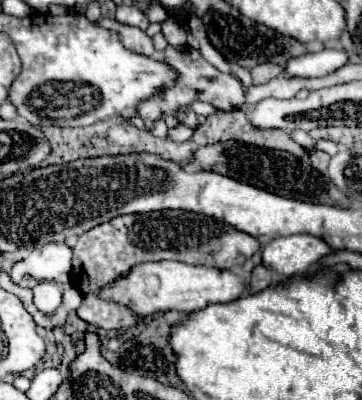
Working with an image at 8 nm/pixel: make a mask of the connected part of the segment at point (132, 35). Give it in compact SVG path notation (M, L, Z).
M102 17L98 21L100 27L106 27L114 33L118 33L122 45L134 53L142 53L142 55L148 55L152 57L154 55L154 45L152 45L152 37L146 35L146 31L138 29L138 27L130 27L130 25L124 25L124 23L118 23L116 19L108 19L108 17Z

